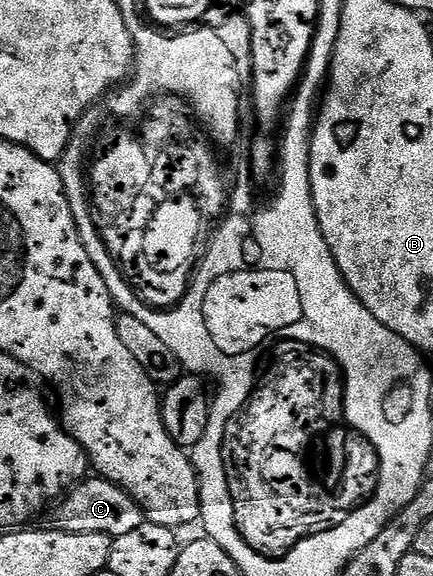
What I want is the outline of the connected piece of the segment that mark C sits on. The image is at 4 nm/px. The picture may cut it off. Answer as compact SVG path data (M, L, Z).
M88 476L78 486L67 491L54 510L54 529L70 534L97 532L107 534L113 540L125 536L128 532L134 532L136 528L141 528L141 524L145 521L141 504L137 504L137 500L129 496L129 492L125 492L108 478L98 476Z

